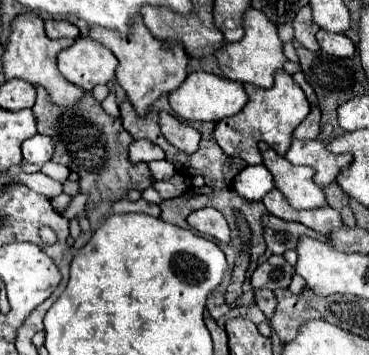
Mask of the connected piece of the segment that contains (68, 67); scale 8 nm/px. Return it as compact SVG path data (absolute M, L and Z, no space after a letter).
M78 37L72 47L58 53L60 73L84 91L114 81L116 67L118 61L114 53L92 37Z

